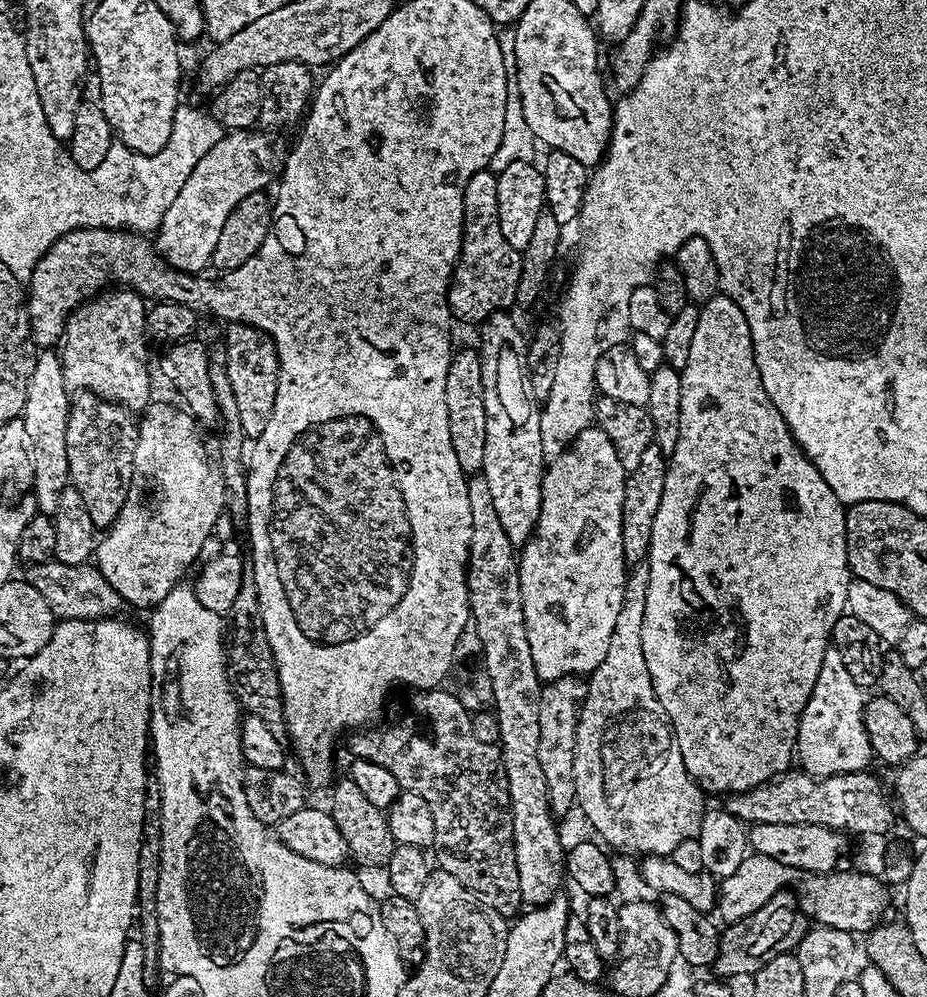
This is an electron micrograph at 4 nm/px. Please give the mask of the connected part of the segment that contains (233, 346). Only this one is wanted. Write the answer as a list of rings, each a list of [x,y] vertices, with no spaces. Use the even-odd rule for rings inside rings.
[[[229,323],[228,333],[224,336],[224,345],[228,354],[228,377],[230,386],[234,386],[234,398],[238,398],[238,418],[242,422],[242,430],[249,441],[254,442],[266,430],[266,422],[272,413],[276,397],[276,383],[280,378],[280,358],[276,353],[276,343],[267,332],[252,324]]]

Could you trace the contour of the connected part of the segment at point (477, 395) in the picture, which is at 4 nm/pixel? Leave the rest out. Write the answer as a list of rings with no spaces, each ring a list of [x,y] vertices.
[[[475,347],[453,351],[450,370],[446,374],[446,410],[450,418],[450,438],[454,446],[454,454],[458,454],[458,462],[466,474],[479,473],[484,467],[486,454],[486,406],[489,401],[484,397],[484,380],[486,373],[482,370],[480,353]]]

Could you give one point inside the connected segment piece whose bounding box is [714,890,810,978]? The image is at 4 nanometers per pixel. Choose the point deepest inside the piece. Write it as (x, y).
(778, 927)

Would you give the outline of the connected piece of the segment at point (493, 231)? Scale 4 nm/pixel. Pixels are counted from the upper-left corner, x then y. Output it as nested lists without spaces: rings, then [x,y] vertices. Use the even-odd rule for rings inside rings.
[[[485,170],[474,174],[464,187],[464,241],[460,247],[460,258],[456,261],[456,269],[452,272],[452,285],[448,288],[448,305],[452,307],[452,315],[464,324],[479,326],[487,316],[495,312],[508,310],[516,304],[516,291],[524,268],[521,252],[514,250],[506,237],[502,235],[502,226],[498,223],[498,182],[497,173]]]

